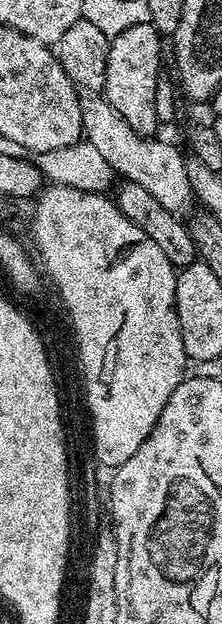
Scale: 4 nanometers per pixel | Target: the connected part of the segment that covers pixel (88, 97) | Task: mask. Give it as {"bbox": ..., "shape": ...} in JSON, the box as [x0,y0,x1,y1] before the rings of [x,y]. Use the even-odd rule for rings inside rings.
{"bbox":[81,94,195,214],"shape":[[[86,94],[81,97],[82,102],[82,131],[85,143],[96,146],[104,157],[104,162],[112,166],[112,170],[123,181],[144,186],[164,210],[175,214],[183,214],[195,203],[194,191],[188,180],[186,169],[187,157],[174,144],[166,140],[141,136],[120,114],[98,94]]]}

